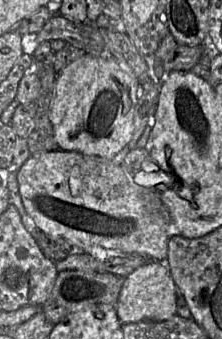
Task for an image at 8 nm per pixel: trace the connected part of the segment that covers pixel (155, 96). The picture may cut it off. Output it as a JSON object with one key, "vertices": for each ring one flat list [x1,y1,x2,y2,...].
{"vertices":[[151,80,139,86,138,104,134,115,134,131,130,142,114,158,115,164,123,165,124,158,134,148,148,125,149,118,155,117,159,101,161,86,157,86]]}

